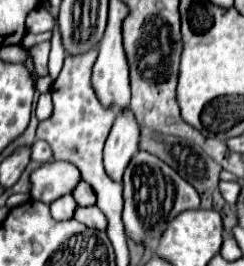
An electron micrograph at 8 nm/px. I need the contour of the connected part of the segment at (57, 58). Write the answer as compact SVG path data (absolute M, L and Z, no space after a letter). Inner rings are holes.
M53 29L53 39L51 39L51 55L49 55L49 75L55 79L63 67L63 59L65 59L65 49L61 45L61 35L59 29Z

